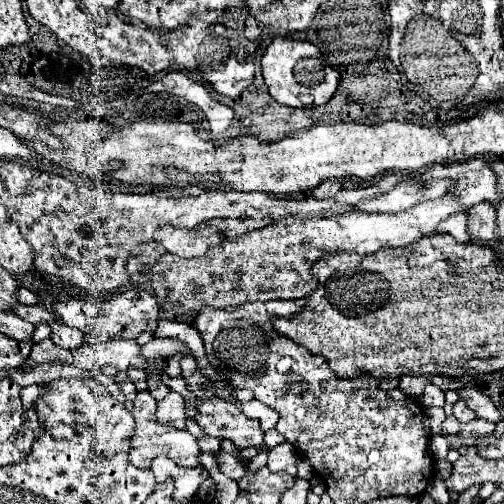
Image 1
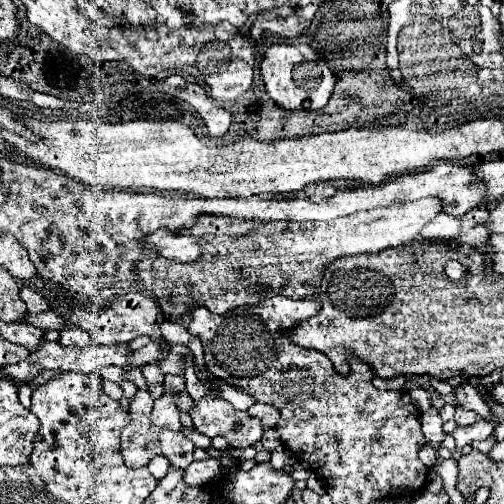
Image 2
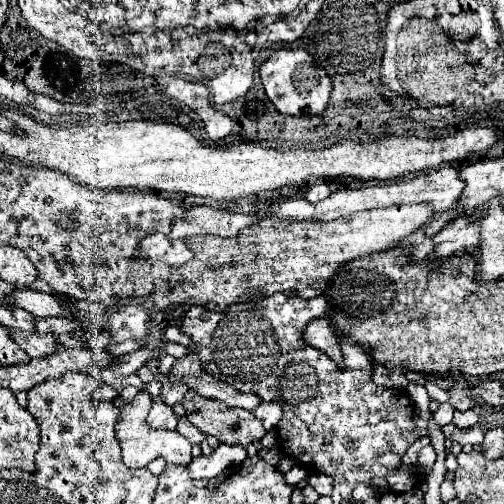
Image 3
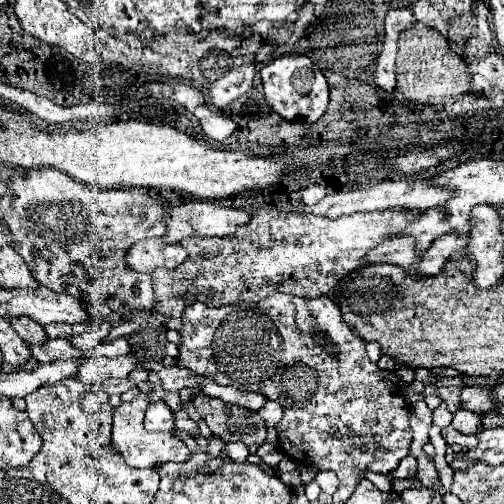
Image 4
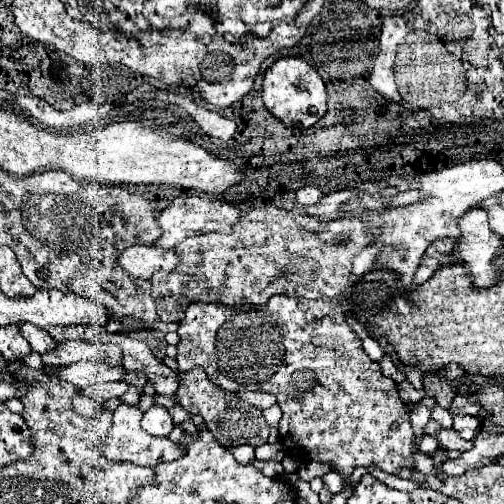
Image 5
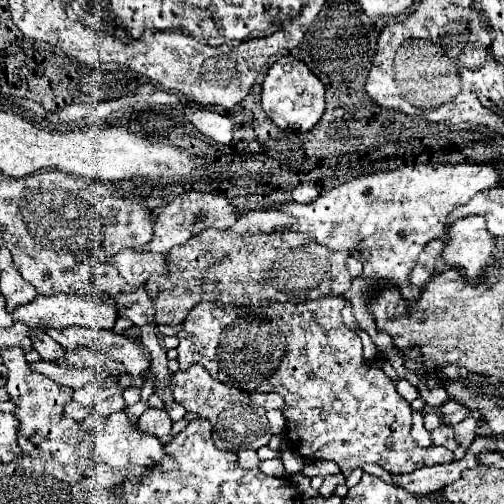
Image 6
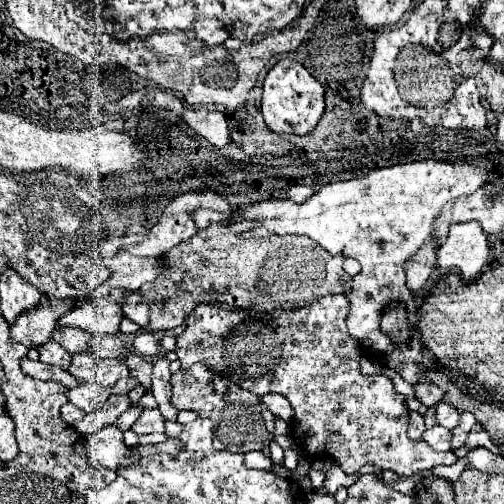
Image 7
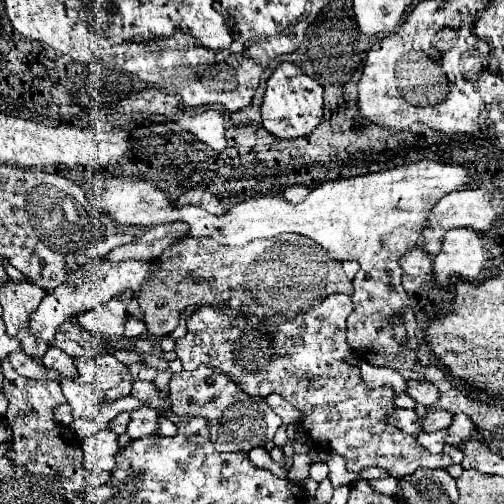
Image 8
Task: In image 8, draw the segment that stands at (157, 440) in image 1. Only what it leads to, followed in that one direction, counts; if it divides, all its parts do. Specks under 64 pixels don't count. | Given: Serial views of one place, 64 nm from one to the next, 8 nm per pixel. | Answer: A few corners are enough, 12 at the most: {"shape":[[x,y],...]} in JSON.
{"shape":[[110,428],[84,438],[84,466],[110,472],[120,452]]}

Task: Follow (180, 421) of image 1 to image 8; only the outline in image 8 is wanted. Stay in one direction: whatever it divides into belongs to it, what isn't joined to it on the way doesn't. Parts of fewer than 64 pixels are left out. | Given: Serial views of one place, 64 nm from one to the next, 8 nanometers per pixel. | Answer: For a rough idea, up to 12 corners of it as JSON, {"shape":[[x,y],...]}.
{"shape":[[150,406],[132,412],[128,434],[158,434],[160,414]]}

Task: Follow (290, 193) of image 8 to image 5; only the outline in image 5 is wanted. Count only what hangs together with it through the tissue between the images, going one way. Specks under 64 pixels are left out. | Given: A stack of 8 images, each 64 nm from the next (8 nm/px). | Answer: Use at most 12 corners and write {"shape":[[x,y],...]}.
{"shape":[[304,186],[296,192],[302,206],[318,204],[322,192],[318,186]]}

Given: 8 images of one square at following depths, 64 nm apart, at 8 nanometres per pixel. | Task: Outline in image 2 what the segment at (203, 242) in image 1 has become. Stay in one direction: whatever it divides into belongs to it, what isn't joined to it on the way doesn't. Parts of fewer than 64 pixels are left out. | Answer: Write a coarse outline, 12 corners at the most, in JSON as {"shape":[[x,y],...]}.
{"shape":[[164,228],[148,236],[158,254],[176,262],[200,258],[200,242]]}

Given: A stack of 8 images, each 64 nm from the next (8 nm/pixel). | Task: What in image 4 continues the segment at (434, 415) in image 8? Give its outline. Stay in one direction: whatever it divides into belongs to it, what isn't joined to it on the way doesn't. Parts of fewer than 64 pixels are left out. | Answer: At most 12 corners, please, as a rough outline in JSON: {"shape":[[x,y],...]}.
{"shape":[[494,388],[462,390],[462,408],[474,412],[496,410]]}

